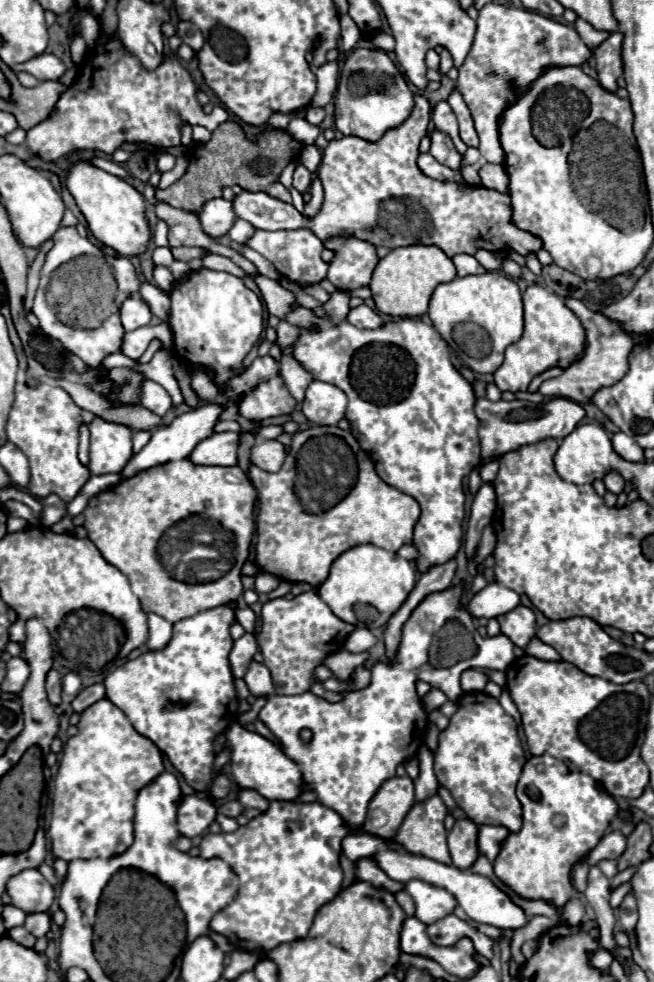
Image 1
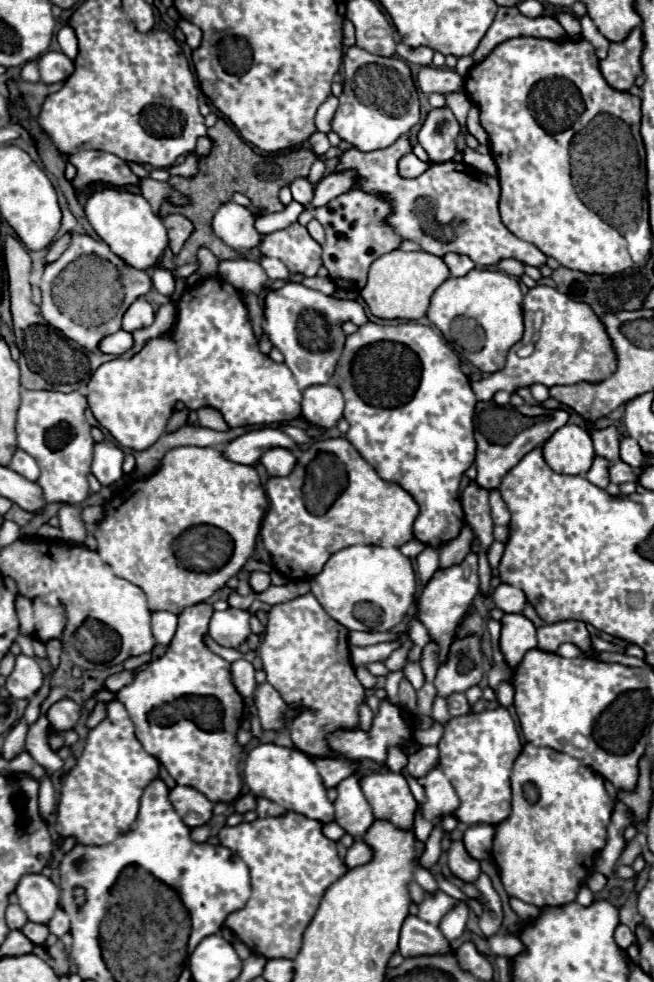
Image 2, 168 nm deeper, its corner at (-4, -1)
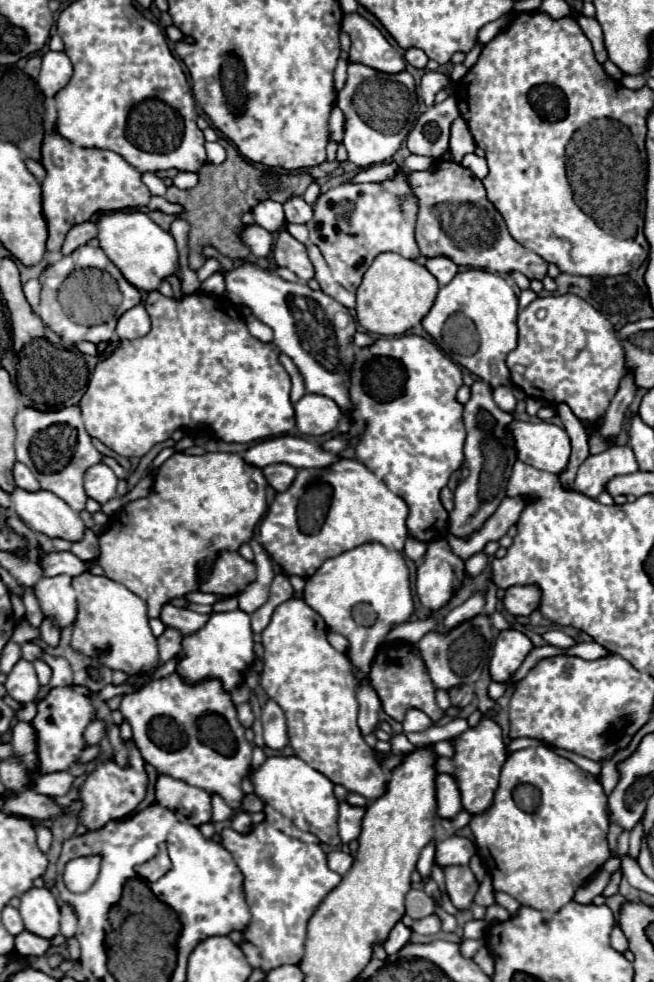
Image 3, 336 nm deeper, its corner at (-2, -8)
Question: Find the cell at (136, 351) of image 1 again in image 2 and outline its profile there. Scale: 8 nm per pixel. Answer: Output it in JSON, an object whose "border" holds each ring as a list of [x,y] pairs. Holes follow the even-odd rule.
{"border":[[[118,330],[106,338],[100,340],[98,350],[104,354],[112,354],[112,356],[120,356],[122,352],[126,352],[132,346],[132,336],[124,330]]]}

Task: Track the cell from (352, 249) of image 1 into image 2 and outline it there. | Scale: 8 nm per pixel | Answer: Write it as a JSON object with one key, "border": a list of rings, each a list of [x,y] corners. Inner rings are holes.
{"border":[[[348,190],[332,198],[326,206],[314,210],[314,218],[326,230],[322,260],[328,268],[328,276],[334,282],[348,284],[352,290],[362,290],[366,284],[370,264],[378,256],[396,250],[404,242],[404,238],[396,234],[394,228],[386,222],[392,210],[394,206],[386,198],[386,194],[370,194],[362,190]]]}

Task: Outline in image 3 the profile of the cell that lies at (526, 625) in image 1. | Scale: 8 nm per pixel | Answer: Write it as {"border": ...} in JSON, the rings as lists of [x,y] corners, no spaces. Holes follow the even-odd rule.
{"border":[[[504,629],[500,631],[496,643],[494,643],[494,651],[492,651],[492,659],[490,659],[490,675],[494,681],[508,681],[518,667],[522,665],[522,661],[526,659],[526,655],[534,649],[532,641],[516,631],[516,629]]]}

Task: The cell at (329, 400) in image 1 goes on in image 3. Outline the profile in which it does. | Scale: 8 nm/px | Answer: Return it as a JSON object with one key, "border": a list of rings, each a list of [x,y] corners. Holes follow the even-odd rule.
{"border":[[[306,393],[296,405],[296,425],[304,435],[326,435],[336,429],[342,411],[324,395]]]}

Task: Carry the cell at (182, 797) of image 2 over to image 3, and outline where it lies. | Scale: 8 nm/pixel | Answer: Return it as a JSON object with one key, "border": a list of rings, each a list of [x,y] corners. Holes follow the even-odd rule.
{"border":[[[160,775],[156,783],[156,803],[174,811],[178,819],[200,827],[212,821],[210,793],[198,787],[190,787],[174,777]]]}

